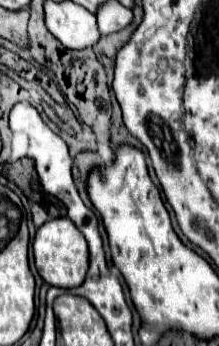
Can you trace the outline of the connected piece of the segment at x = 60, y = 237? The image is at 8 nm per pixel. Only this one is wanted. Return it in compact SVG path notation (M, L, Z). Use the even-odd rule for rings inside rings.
M67 217L51 219L37 229L35 241L33 241L33 257L35 257L35 267L41 275L41 279L53 287L63 287L63 289L79 287L83 283L87 267L89 267L87 241L81 235L81 231Z

